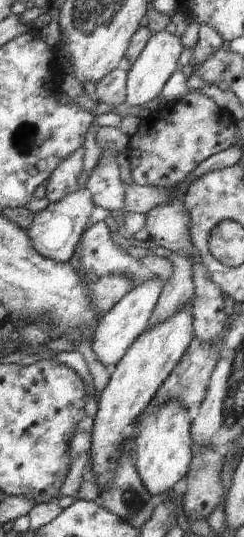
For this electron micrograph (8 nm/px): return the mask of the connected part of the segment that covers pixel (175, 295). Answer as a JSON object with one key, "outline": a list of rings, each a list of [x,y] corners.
{"outline":[[[177,252],[172,253],[169,258],[176,268],[172,278],[163,285],[161,297],[153,310],[148,329],[162,324],[177,312],[185,311],[193,297],[190,258]]]}

